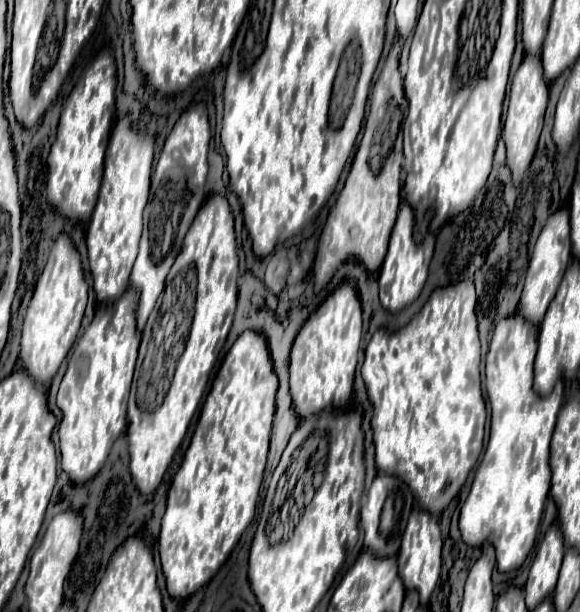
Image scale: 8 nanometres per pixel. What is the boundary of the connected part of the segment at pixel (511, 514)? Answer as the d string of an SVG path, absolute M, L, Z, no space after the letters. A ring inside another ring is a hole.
M522 317L500 319L494 325L494 337L490 351L486 355L486 389L492 405L492 423L490 423L490 441L482 455L482 461L476 469L474 483L468 499L460 511L460 533L468 547L482 547L484 543L496 549L498 569L502 573L518 569L528 553L532 551L544 511L544 503L550 491L550 439L554 433L556 417L564 401L564 385L558 383L550 397L538 397L532 391L532 369L536 357L538 329Z

